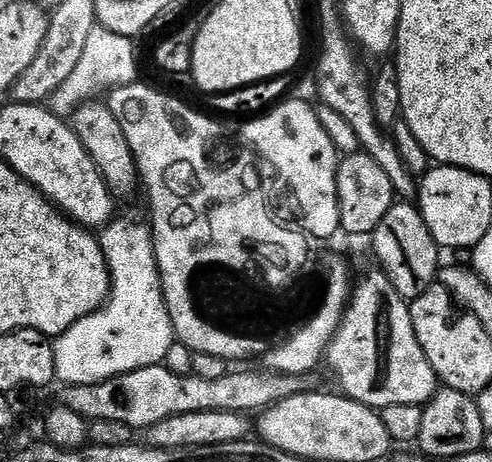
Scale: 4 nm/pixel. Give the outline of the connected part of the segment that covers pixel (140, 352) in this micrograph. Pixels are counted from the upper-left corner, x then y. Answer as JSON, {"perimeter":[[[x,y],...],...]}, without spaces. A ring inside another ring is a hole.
{"perimeter":[[[109,221],[98,234],[110,275],[108,301],[90,316],[78,320],[78,324],[71,326],[65,334],[59,335],[52,348],[56,378],[68,386],[98,384],[143,366],[159,366],[167,359],[174,341],[172,321],[160,287],[160,270],[156,267],[156,249],[152,247],[151,229],[145,223],[143,226],[140,222],[116,221]]]}

